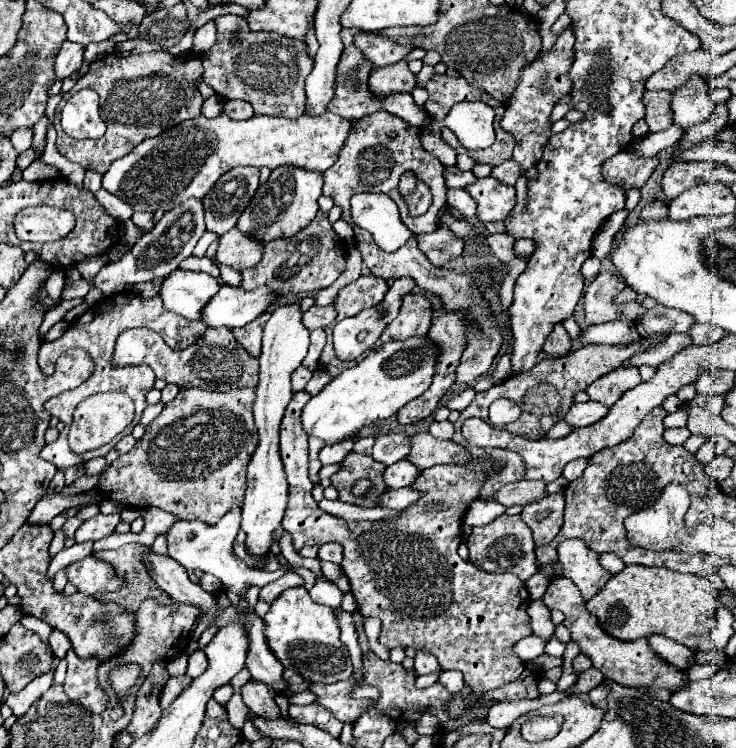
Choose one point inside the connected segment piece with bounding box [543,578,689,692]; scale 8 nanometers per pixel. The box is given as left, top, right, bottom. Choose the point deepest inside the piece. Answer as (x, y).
(635, 664)

